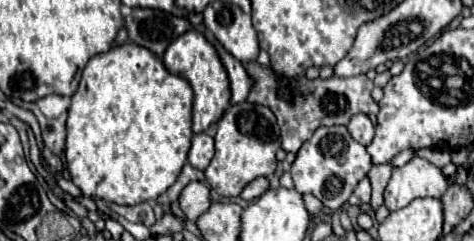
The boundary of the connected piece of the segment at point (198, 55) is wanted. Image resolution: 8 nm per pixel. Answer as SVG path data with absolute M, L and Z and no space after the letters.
M187 31L183 35L179 35L165 51L163 55L163 65L167 67L169 73L183 77L185 81L189 81L191 89L193 89L193 133L203 133L207 131L211 125L215 125L221 115L225 113L225 109L229 107L229 79L227 73L217 57L215 47L197 31Z

